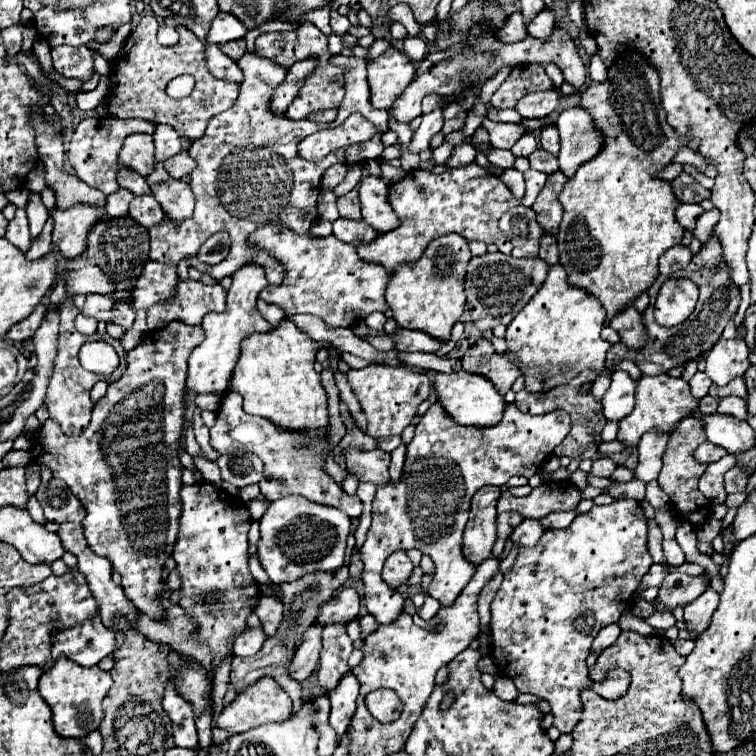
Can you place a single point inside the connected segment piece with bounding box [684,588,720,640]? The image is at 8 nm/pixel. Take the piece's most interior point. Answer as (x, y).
(697, 614)

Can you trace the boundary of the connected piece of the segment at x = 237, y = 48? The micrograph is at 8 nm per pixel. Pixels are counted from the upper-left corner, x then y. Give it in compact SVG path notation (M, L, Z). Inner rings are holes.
M240 38L240 40L234 40L234 42L226 42L226 44L220 46L220 50L222 50L228 58L232 58L232 60L236 62L236 60L242 58L242 54L246 52L246 40Z

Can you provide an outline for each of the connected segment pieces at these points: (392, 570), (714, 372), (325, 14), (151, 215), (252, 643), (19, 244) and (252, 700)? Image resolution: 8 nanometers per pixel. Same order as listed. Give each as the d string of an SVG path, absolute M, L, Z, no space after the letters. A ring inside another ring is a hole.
M394 552L382 570L382 580L390 586L390 588L398 588L404 586L408 582L408 578L412 576L412 568L414 564L410 562L410 558L406 556L406 552Z
M740 336L732 340L720 340L706 354L706 374L718 386L726 386L732 378L744 376L748 368L748 346Z
M324 6L324 8L320 8L320 10L312 10L312 12L304 14L304 16L300 18L300 22L304 22L304 20L314 22L314 24L316 24L322 32L326 32L328 36L332 34L332 28L330 28L330 8L328 8L328 6Z
M136 196L130 202L130 216L144 228L150 228L150 226L156 226L158 222L162 222L164 210L160 208L160 204L156 202L154 196Z
M246 628L234 642L234 652L236 656L254 656L260 648L262 642L266 642L266 634L262 628Z
M18 208L16 210L16 218L8 224L8 232L6 232L8 242L12 242L20 252L28 252L32 238L30 238L30 230L28 230L28 218L26 218L26 210Z
M260 678L244 694L222 710L216 726L228 730L230 734L242 734L254 726L268 722L284 722L292 714L292 700L288 694L272 680Z

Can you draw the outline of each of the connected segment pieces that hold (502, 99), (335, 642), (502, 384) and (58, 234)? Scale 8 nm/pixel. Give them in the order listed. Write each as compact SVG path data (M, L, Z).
M518 66L506 80L504 84L492 94L490 104L494 108L514 108L516 102L538 90L552 90L554 82L548 78L544 72L544 66Z
M344 624L324 626L322 632L322 650L320 650L320 666L318 666L318 684L330 692L338 686L348 672L348 656L354 650L350 636L346 634Z
M484 338L478 340L474 346L470 346L468 352L460 358L460 362L464 370L488 378L502 396L512 388L512 384L520 376L516 366L510 364L506 356L496 354L492 344Z
M78 204L68 210L56 208L52 212L54 232L52 244L64 258L76 258L86 252L86 234L104 214L104 208Z

